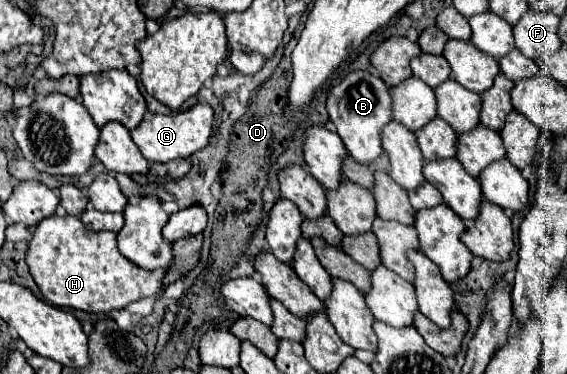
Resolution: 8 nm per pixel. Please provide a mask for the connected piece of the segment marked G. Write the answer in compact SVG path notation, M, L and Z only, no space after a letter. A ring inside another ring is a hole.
M196 103L194 107L178 111L174 115L154 115L148 111L140 121L140 125L130 131L130 135L132 141L138 145L140 153L150 163L168 163L174 159L186 159L194 151L206 147L212 133L212 121L214 121L214 111L208 103Z

